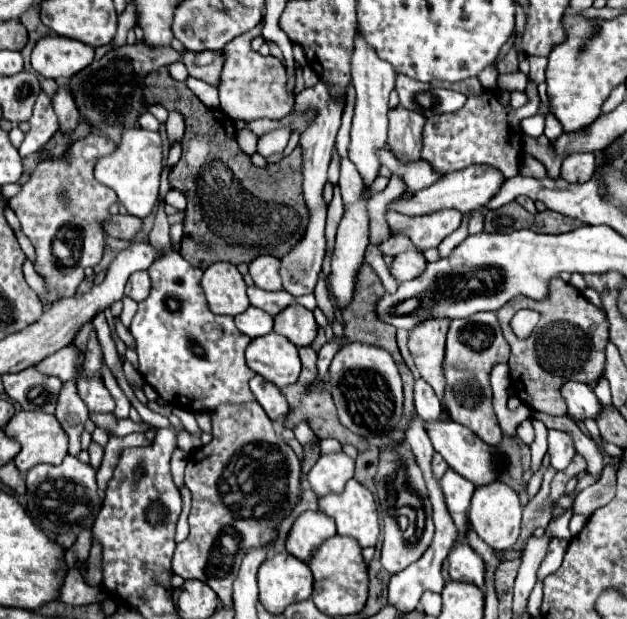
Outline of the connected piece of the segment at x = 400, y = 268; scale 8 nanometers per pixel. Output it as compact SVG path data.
M413 249L413 251L405 251L405 253L395 255L391 275L397 281L409 281L409 279L421 275L425 271L425 267L427 267L427 259L423 257L421 251Z

